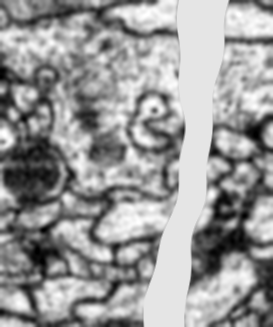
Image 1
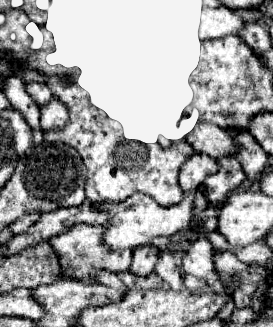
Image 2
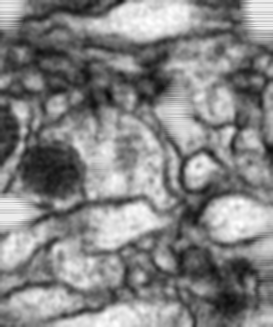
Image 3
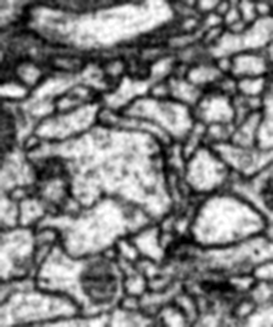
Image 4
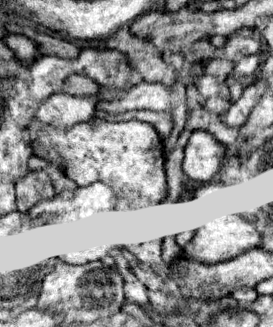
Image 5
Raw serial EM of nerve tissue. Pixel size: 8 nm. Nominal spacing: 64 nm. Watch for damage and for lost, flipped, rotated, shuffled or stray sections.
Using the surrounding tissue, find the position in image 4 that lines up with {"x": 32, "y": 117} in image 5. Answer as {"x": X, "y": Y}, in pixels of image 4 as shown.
{"x": 36, "y": 138}

